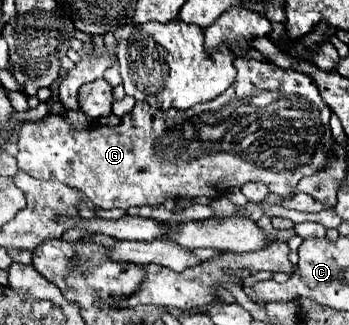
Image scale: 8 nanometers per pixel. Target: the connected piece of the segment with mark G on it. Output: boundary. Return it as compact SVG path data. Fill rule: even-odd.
M235 58L233 60L235 68L237 68L237 78L233 82L233 86L229 86L219 98L203 104L203 106L195 106L191 110L161 110L159 106L149 106L147 102L137 102L135 108L125 114L121 118L121 124L115 126L115 128L109 128L109 126L95 126L95 128L87 128L87 130L77 130L75 126L69 124L67 118L63 116L57 116L57 114L49 114L47 118L39 120L39 122L25 122L21 126L21 132L19 132L19 140L17 140L17 146L19 146L19 154L17 154L17 164L23 172L31 174L33 178L37 180L61 180L65 182L67 186L71 188L77 188L81 190L97 208L131 208L131 206L159 206L163 204L165 200L169 198L197 198L197 196L205 196L205 198L219 198L223 196L227 190L231 188L237 188L237 186L243 186L247 182L263 182L273 194L279 194L279 196L289 196L291 190L297 186L297 182L303 178L303 176L309 176L313 174L315 170L319 170L323 166L323 162L327 160L329 152L333 150L333 136L331 136L331 130L329 130L329 116L331 116L331 108L323 102L315 82L307 76L307 74L301 74L301 72L295 72L295 70L283 70L283 68L277 68L275 64L271 62L259 62L259 60L251 60L251 58ZM261 92L269 92L269 100L261 106L255 104L255 96L259 96Z

